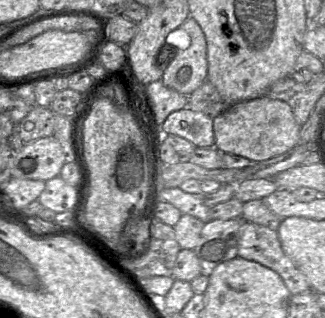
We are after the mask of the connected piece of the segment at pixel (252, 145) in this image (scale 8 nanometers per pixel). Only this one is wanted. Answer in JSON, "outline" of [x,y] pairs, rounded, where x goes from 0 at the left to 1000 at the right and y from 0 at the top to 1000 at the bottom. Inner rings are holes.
{"outline":[[[803,302],[711,330],[655,374],[662,465],[677,481],[754,494],[782,509],[865,487],[920,447],[926,393],[908,377],[892,333],[858,311]]]}

